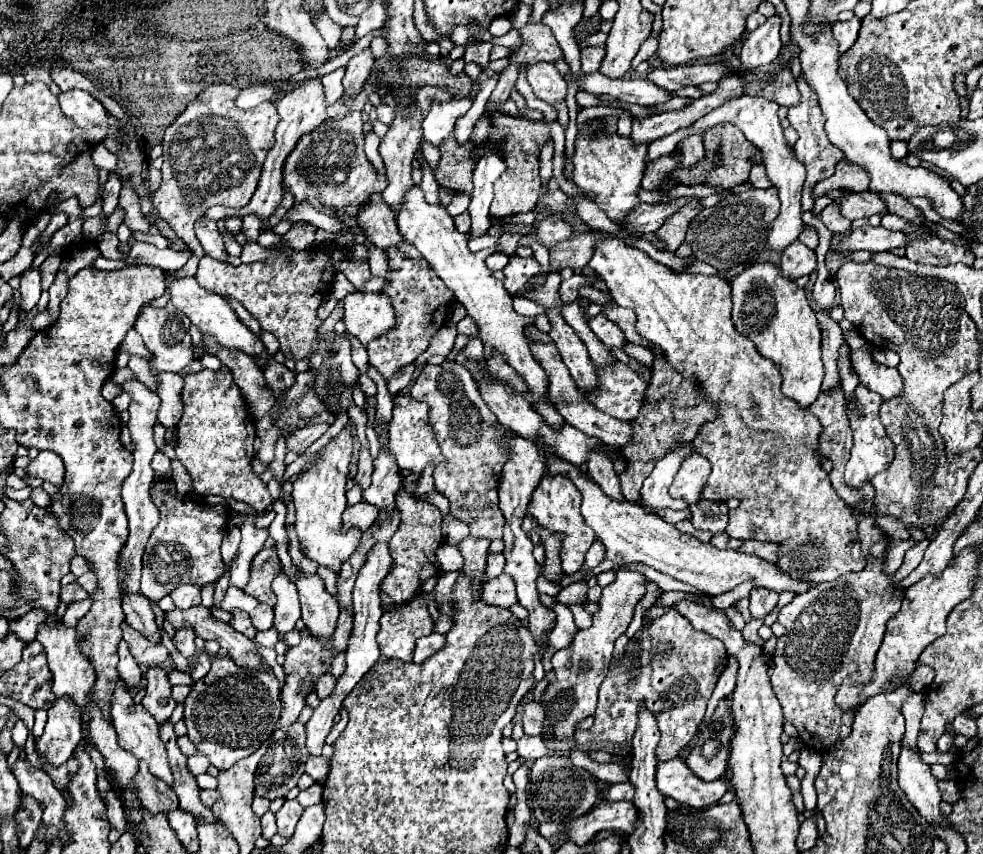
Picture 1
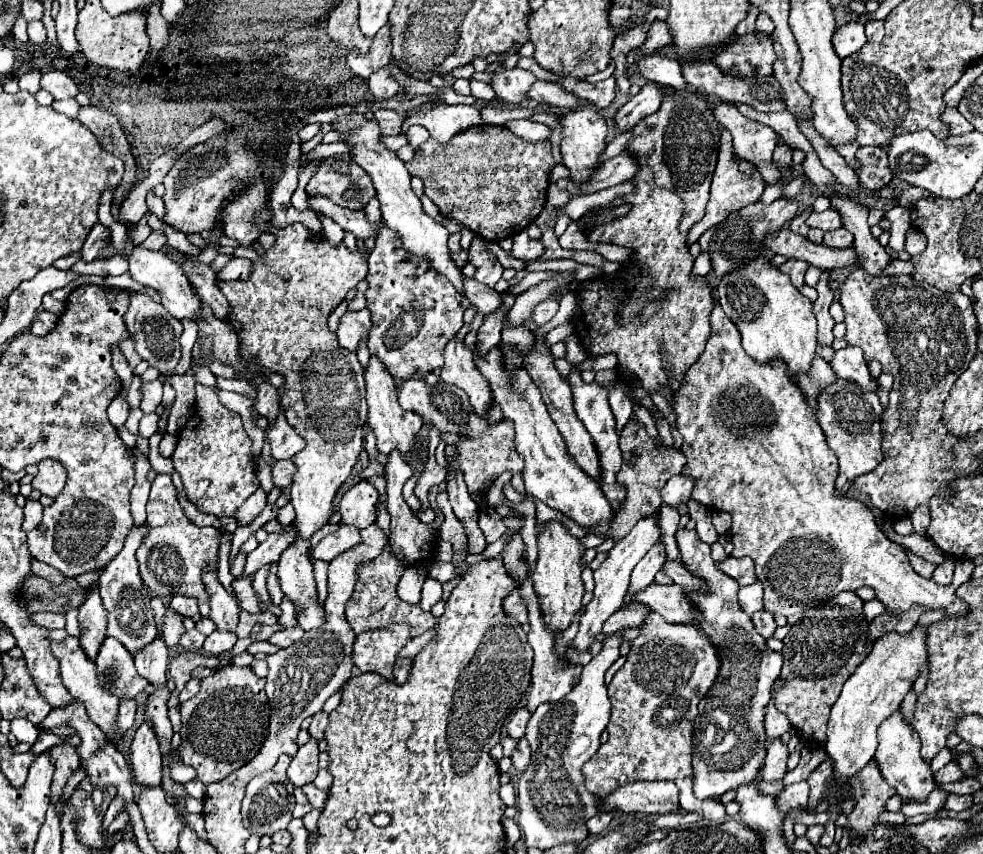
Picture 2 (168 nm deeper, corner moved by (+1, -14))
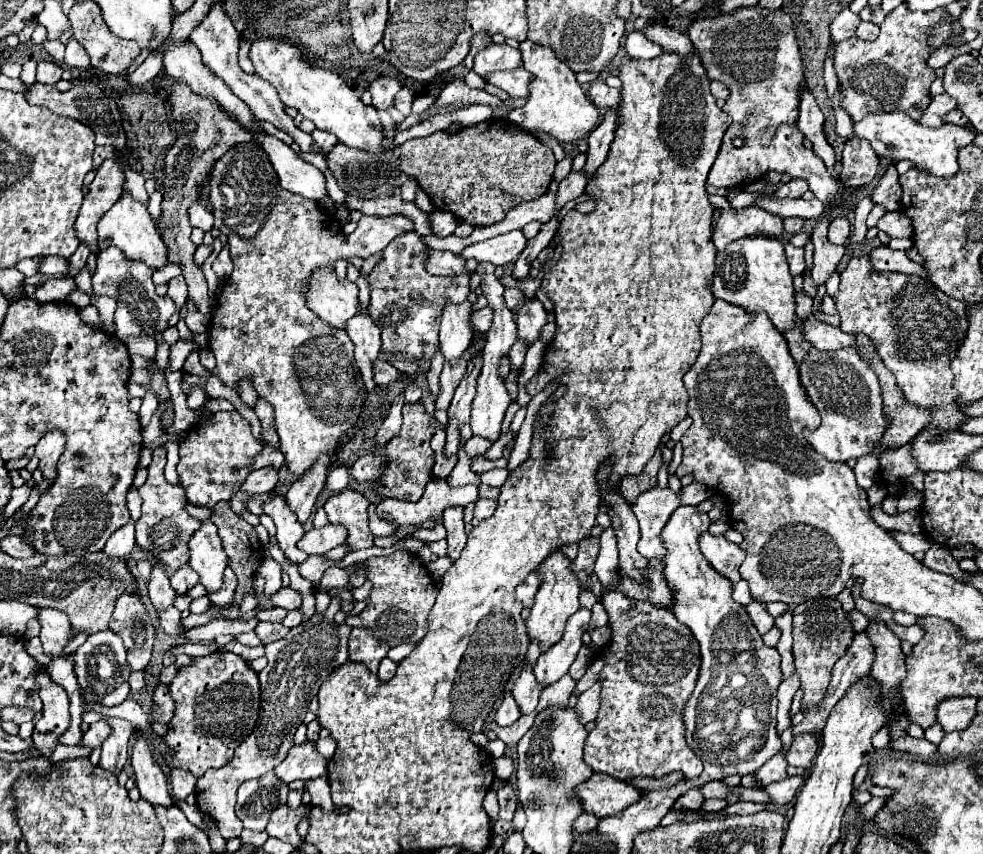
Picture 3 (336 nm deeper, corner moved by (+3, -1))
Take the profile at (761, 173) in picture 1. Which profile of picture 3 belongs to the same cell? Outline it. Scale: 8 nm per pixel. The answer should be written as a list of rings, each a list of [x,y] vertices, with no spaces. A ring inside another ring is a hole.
[[[631,32],[627,36],[625,48],[633,60],[653,60],[663,54],[663,48],[659,44],[653,44],[643,32]]]

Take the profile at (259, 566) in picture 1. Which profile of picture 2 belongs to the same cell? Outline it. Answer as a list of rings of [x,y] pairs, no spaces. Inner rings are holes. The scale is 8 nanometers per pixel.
[[[247,577],[235,579],[231,583],[231,587],[233,587],[233,595],[237,597],[239,607],[243,611],[247,611],[247,613],[259,613],[259,599],[257,599],[257,595],[253,591],[253,585],[251,585],[251,581]]]

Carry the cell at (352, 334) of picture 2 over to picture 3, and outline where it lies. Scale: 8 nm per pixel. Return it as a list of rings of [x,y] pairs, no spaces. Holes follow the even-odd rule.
[[[333,268],[313,272],[307,306],[333,328],[343,330],[347,320],[357,314],[359,288],[355,282],[337,282]]]

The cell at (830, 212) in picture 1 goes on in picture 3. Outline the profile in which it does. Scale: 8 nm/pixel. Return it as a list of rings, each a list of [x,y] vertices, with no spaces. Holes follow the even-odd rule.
[[[835,218],[829,222],[829,242],[833,244],[845,244],[849,238],[851,226],[847,218]]]

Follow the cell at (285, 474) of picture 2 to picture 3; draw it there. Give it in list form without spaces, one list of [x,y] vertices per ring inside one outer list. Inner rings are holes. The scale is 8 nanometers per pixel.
[[[265,466],[265,468],[253,470],[249,474],[249,478],[245,480],[245,486],[241,490],[247,492],[249,496],[255,496],[255,494],[261,494],[261,492],[273,490],[275,484],[277,484],[277,480],[279,480],[277,470],[273,466]]]

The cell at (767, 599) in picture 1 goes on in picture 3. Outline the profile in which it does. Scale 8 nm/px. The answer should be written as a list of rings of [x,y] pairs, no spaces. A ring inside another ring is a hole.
[[[751,602],[751,604],[747,604],[747,614],[751,616],[755,628],[757,628],[761,634],[767,634],[767,632],[773,628],[773,624],[775,624],[773,616],[767,612],[765,604],[761,604],[761,602]]]

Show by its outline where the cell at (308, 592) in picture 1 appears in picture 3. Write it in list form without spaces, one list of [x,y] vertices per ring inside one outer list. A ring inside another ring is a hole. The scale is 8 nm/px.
[[[275,496],[271,502],[263,504],[265,514],[269,514],[277,526],[277,544],[283,550],[283,554],[295,562],[295,564],[303,564],[309,554],[305,554],[303,550],[297,548],[297,542],[301,540],[301,536],[305,534],[303,526],[297,522],[295,514],[285,506],[285,498],[283,496]]]

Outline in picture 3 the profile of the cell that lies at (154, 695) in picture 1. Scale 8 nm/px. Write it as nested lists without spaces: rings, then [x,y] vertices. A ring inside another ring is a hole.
[[[143,736],[133,738],[131,746],[131,766],[137,778],[137,788],[141,792],[141,798],[147,802],[161,804],[161,806],[171,806],[171,796],[167,788],[167,774],[155,760],[153,750],[149,748],[147,740]]]

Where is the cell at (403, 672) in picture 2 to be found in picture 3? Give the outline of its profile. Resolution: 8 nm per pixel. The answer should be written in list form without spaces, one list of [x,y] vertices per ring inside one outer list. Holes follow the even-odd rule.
[[[385,658],[385,660],[381,662],[381,666],[379,666],[377,676],[379,676],[381,680],[389,680],[389,678],[393,678],[393,676],[395,676],[395,670],[397,670],[397,662],[393,662],[393,660]]]

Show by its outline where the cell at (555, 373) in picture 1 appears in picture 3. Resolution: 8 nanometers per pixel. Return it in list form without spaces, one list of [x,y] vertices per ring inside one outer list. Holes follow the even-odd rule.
[[[431,250],[429,252],[429,260],[427,260],[427,268],[431,274],[437,274],[437,276],[457,276],[457,274],[471,274],[467,268],[465,268],[465,258],[455,254],[455,252],[437,252],[437,250]]]

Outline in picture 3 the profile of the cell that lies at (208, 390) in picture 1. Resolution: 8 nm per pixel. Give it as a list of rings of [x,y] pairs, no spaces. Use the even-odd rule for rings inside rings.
[[[217,412],[203,424],[195,424],[183,434],[179,444],[177,472],[181,486],[187,492],[187,500],[191,504],[211,508],[219,500],[233,498],[241,490],[245,478],[251,474],[253,460],[261,448],[263,444],[251,434],[251,424],[243,420],[239,412]]]

